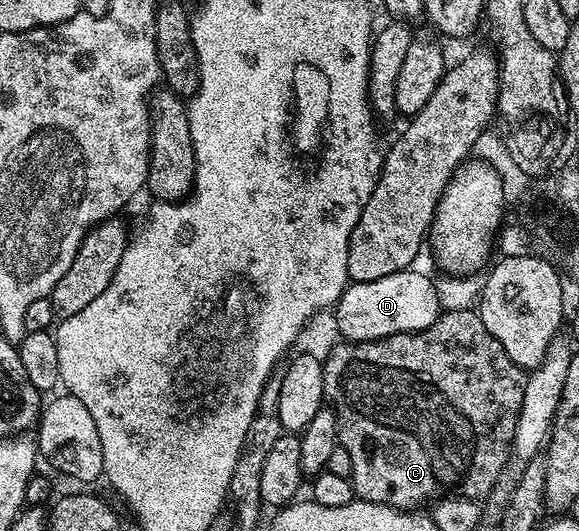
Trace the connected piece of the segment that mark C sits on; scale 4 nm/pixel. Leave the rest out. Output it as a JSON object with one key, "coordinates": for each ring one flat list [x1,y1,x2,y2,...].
{"coordinates":[[474,308,470,309,448,309,440,315,428,329,416,329,410,333,390,333,388,337,378,339,347,339,342,343,338,343,332,347,332,353,323,361,323,396,326,404,335,413,335,432,337,434,338,444,345,447,345,451,349,451,349,459,353,459,353,471,350,475,350,483,355,488,355,496,360,501,372,501,378,505,392,505,394,509,410,510,412,507,423,507,428,503,434,502,436,499,442,499,448,495,458,495,461,497,470,497,472,499,483,499,488,495,494,494,495,484,499,481,499,476,503,473,503,468,509,465,511,454,511,441,514,439,514,429,517,427,518,415,522,407,523,385,525,380,525,371,517,363,513,363,513,359,509,359,509,355,505,351,505,347,501,347,501,343,497,343,497,339,493,339,493,335,489,335,489,331,485,331,485,323,481,323,478,312]]}

